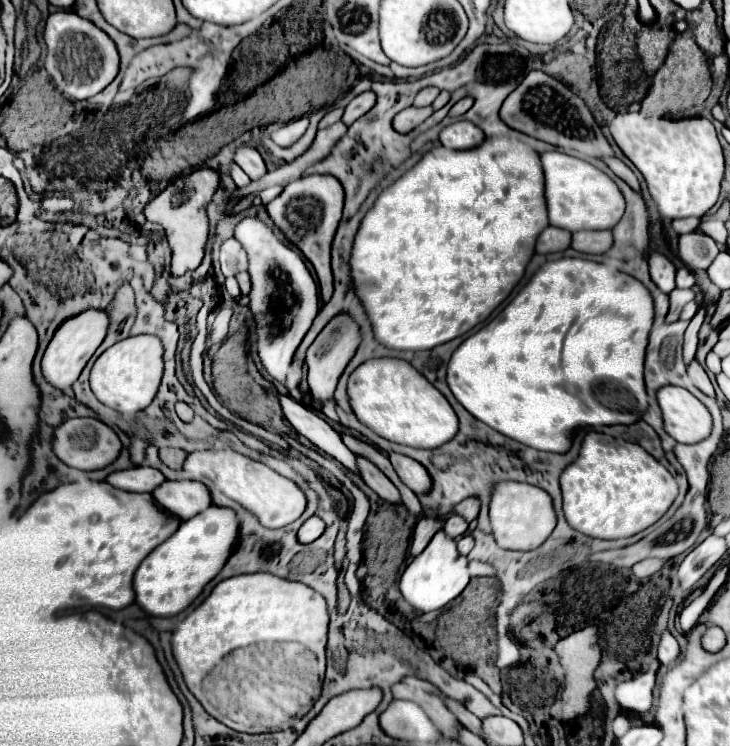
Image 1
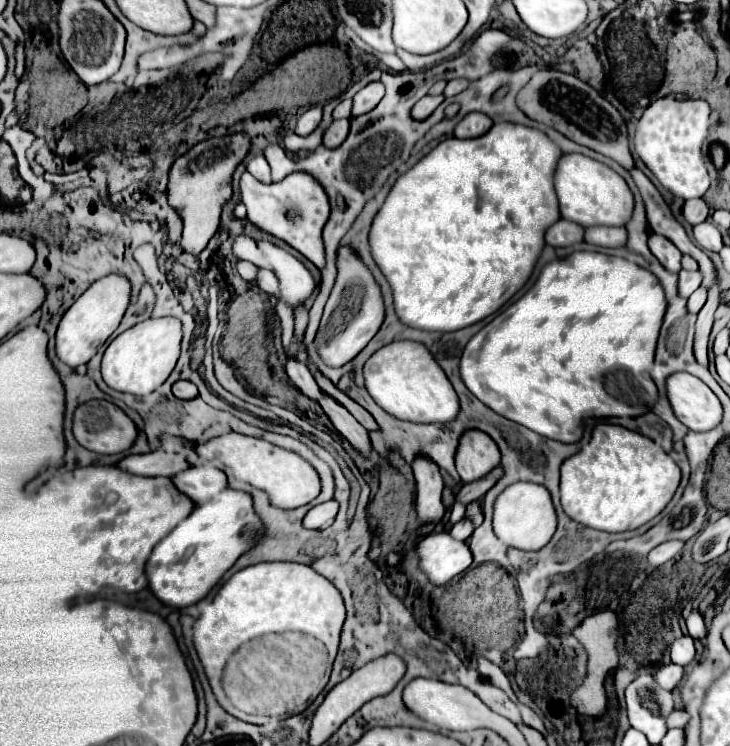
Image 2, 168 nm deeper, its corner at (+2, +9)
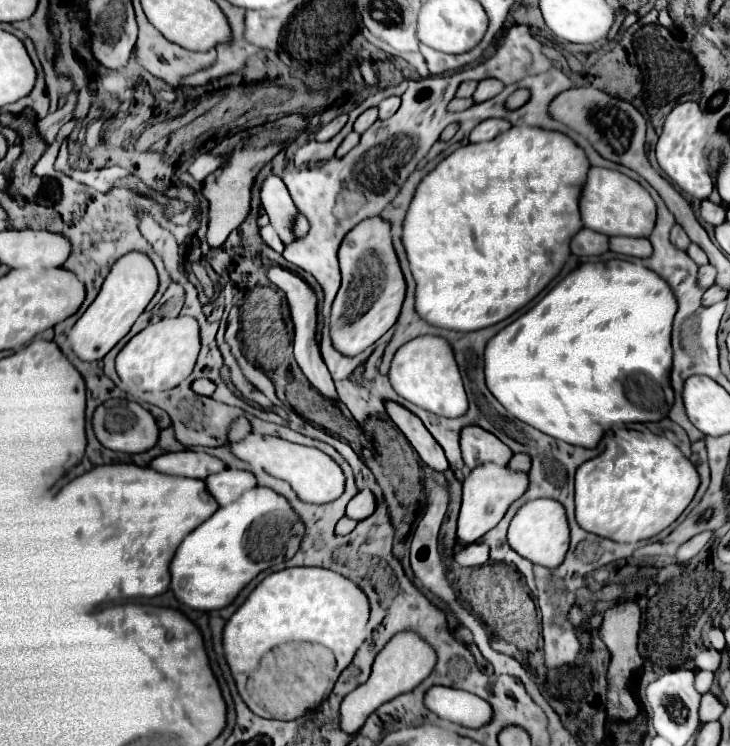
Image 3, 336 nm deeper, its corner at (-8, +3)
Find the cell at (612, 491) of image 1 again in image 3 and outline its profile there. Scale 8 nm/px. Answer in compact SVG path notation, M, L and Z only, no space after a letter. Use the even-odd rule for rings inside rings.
M632 429L614 433L604 453L582 463L576 473L576 521L584 531L618 543L650 539L674 523L692 501L700 477L668 439Z

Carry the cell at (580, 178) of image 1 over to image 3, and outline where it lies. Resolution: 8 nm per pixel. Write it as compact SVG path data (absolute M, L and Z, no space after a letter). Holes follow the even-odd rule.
M592 167L588 171L586 183L582 187L580 215L582 215L584 227L604 233L608 237L612 237L612 235L648 237L654 229L656 205L654 205L654 199L650 197L650 193L640 183L626 177L624 173L604 169L604 167Z

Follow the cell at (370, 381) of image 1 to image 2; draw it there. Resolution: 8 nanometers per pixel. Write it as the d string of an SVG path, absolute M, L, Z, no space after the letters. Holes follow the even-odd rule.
M394 341L378 349L364 365L366 389L384 411L416 423L446 423L458 415L458 395L432 353L418 341Z

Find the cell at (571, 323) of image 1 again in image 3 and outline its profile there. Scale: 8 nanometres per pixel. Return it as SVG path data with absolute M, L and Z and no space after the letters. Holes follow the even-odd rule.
M624 259L608 263L584 263L558 283L528 313L494 335L484 351L484 379L502 407L530 427L592 449L592 439L582 441L588 423L648 423L662 421L672 403L670 387L672 347L670 331L676 315L674 293L654 271Z

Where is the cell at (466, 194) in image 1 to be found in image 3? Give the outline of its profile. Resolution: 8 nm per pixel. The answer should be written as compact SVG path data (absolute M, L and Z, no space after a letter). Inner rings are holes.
M510 127L506 133L498 135L492 141L476 143L476 145L470 143L470 145L458 147L448 157L444 157L436 165L436 169L432 169L420 181L402 223L402 245L408 257L410 271L416 281L416 303L414 303L416 313L434 327L442 327L450 331L478 331L498 321L504 321L506 317L516 313L520 307L530 303L558 275L558 271L562 269L562 265L566 263L570 255L570 237L582 229L578 197L580 197L580 189L584 185L588 169L590 165L584 151L570 137L558 131L544 131L538 127Z

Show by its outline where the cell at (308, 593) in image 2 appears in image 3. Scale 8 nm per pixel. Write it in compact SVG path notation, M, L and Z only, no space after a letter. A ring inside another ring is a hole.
M290 567L290 569L282 569L282 571L276 571L264 577L256 585L256 589L246 597L246 601L236 609L236 613L226 621L224 631L222 631L224 659L232 671L236 689L240 697L244 699L244 703L256 715L280 719L280 721L290 721L316 709L330 695L340 674L350 665L354 653L362 645L366 623L368 623L368 611L370 611L368 599L358 589L358 585L354 585L350 579L340 577L338 573L330 569Z

